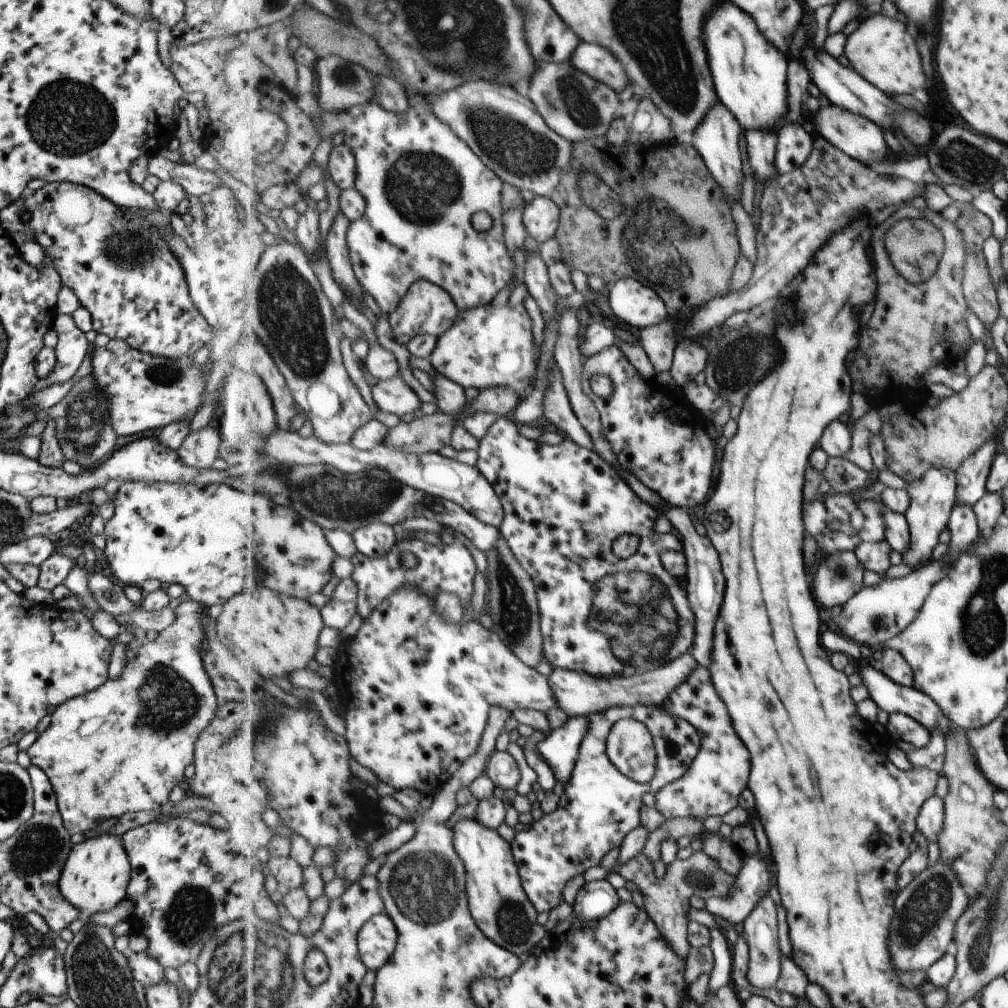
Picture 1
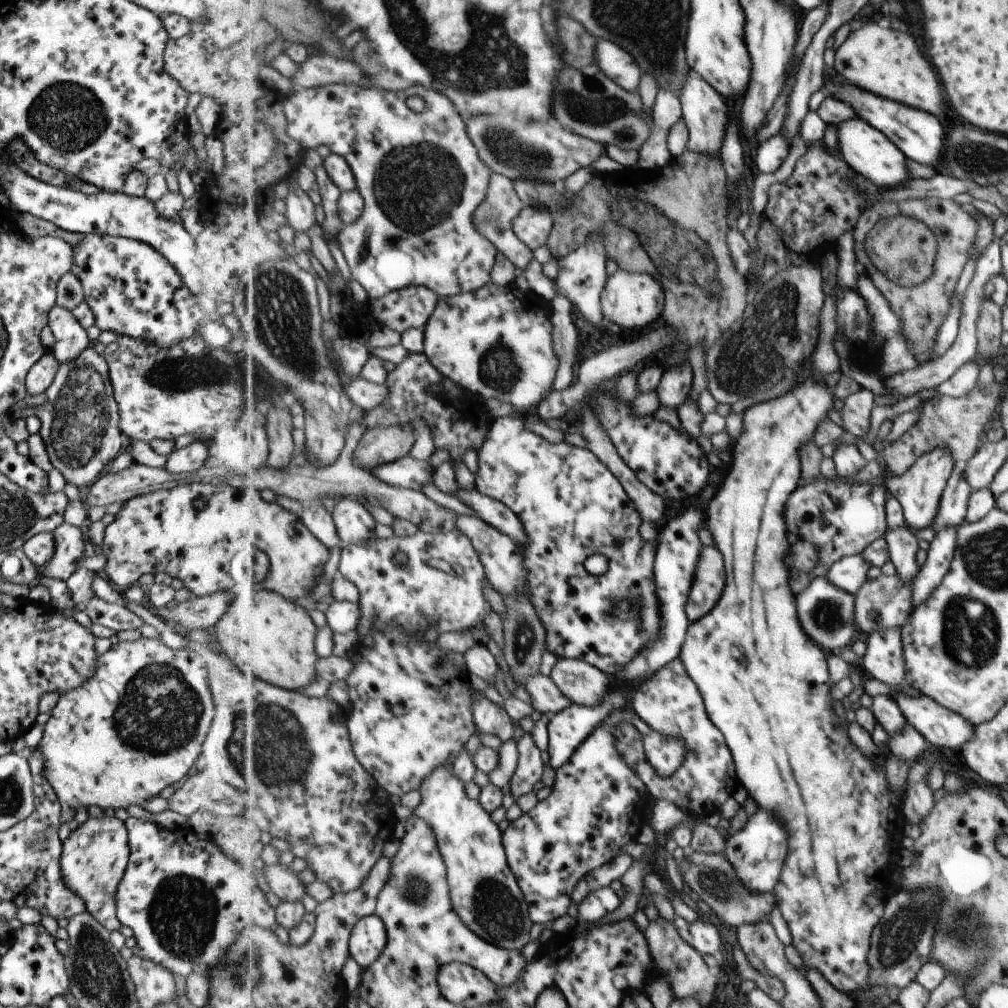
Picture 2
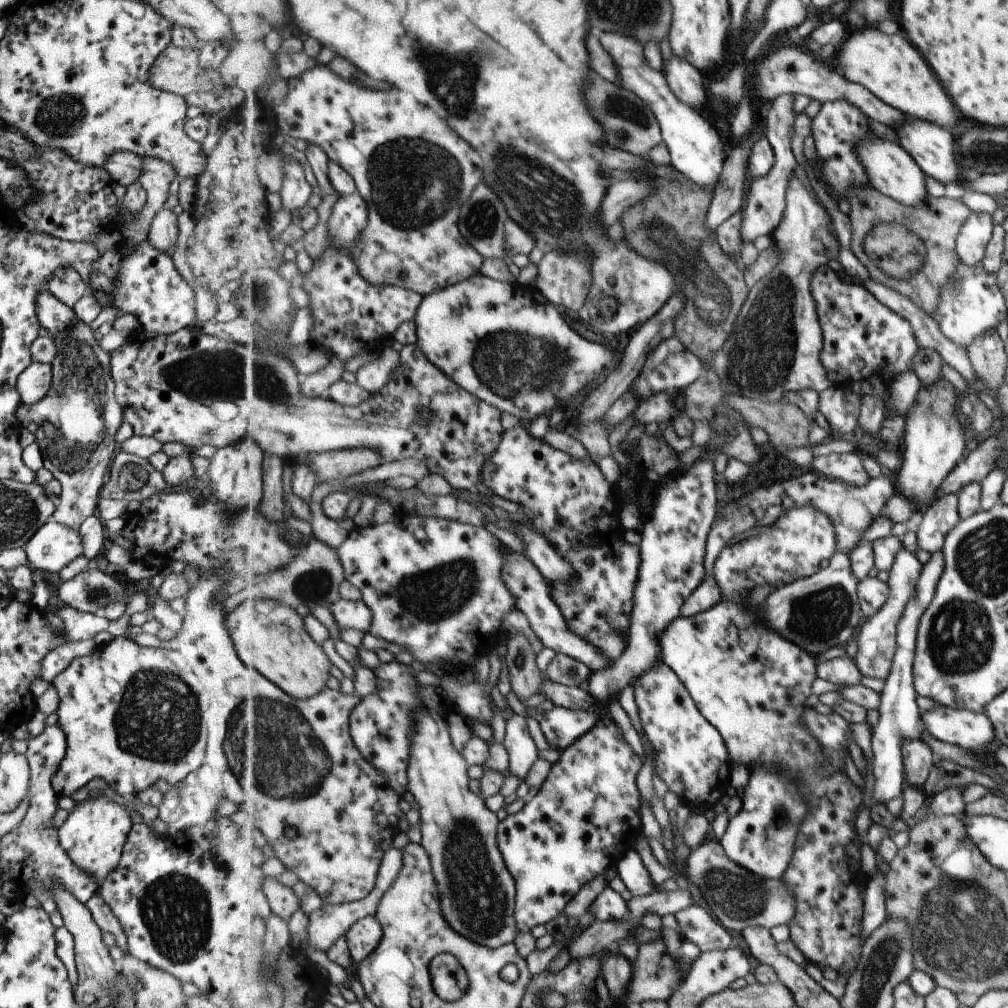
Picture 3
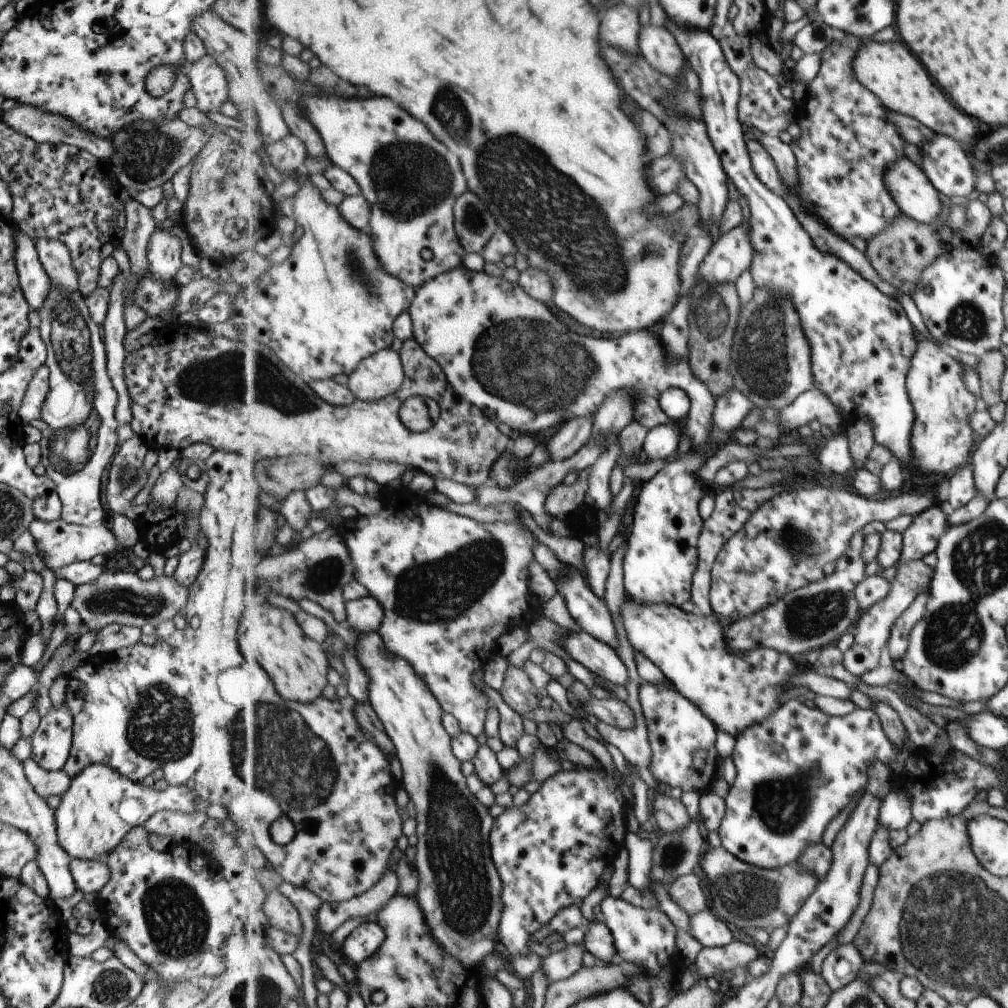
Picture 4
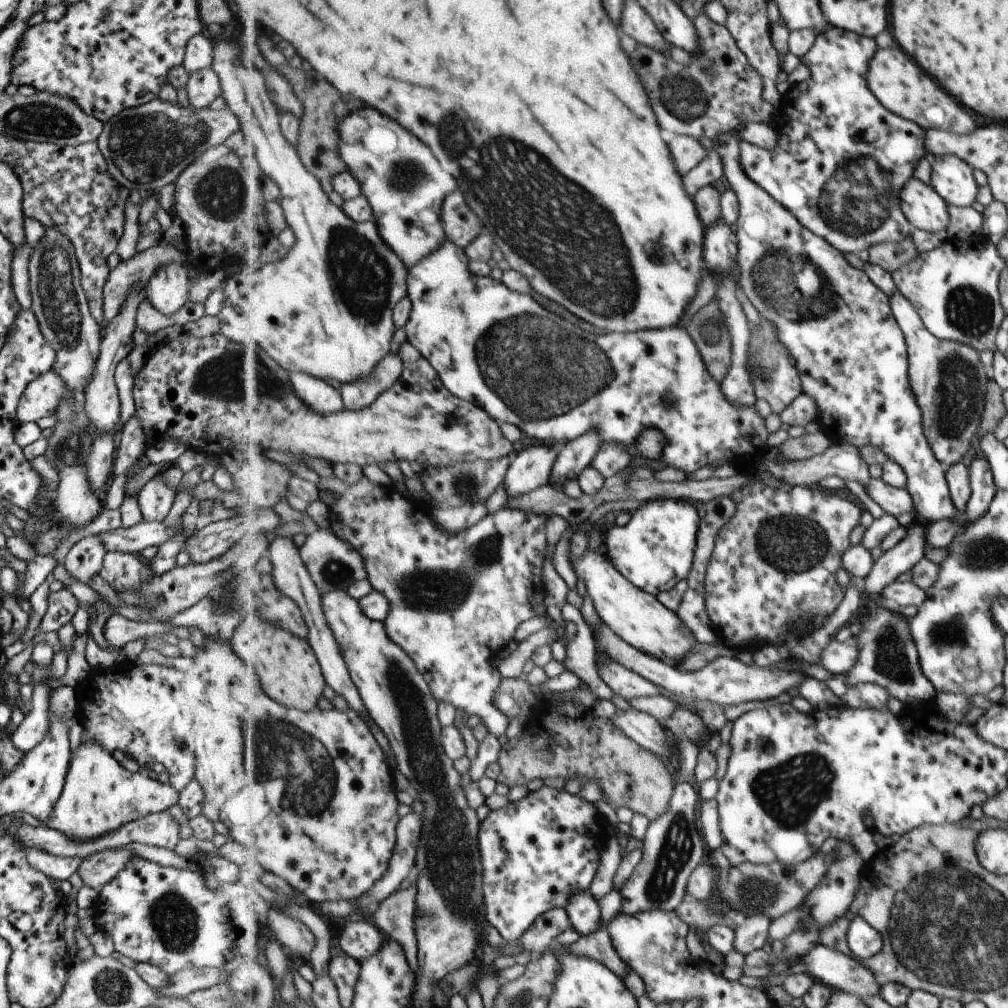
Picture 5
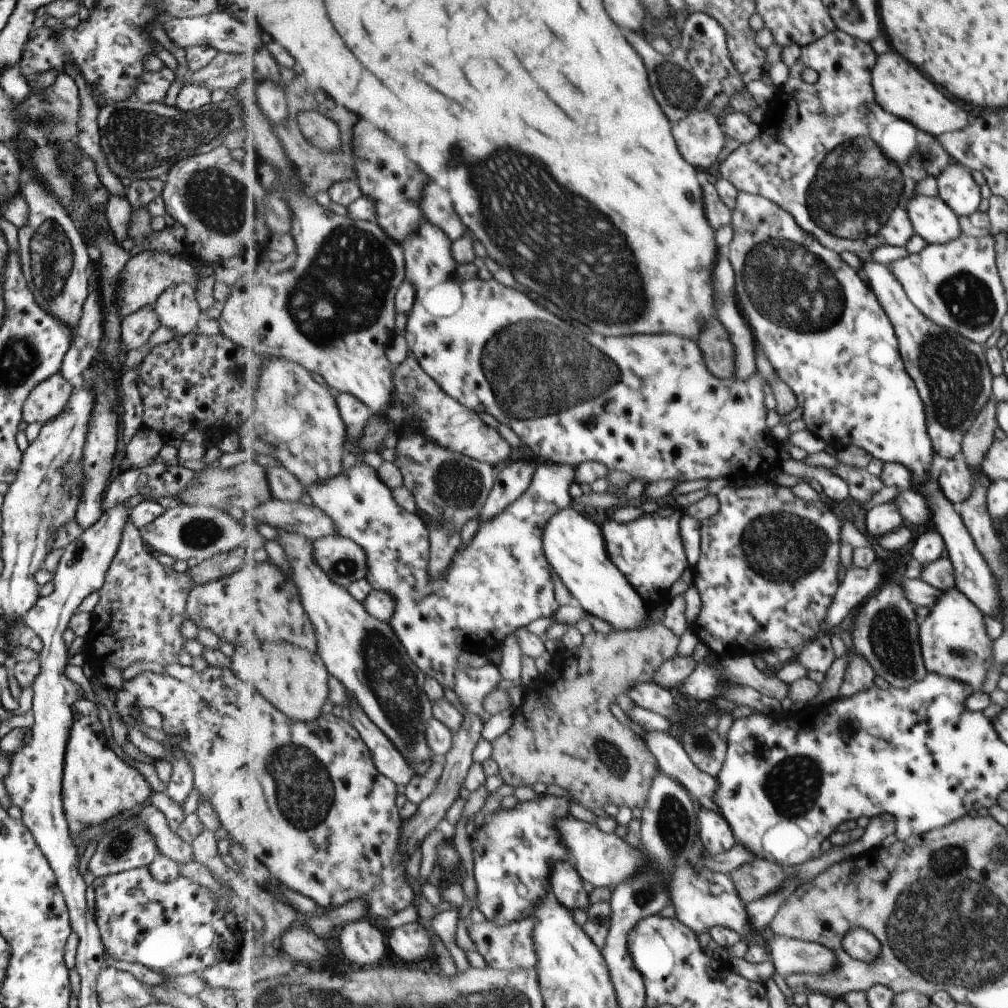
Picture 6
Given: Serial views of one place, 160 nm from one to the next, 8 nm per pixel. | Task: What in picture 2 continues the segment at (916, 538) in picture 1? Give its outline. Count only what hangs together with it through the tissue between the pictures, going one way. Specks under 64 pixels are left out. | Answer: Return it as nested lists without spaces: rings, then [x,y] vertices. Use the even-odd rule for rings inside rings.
[[[937,446],[931,452],[921,454],[921,457],[909,466],[909,472],[893,479],[882,479],[890,495],[901,502],[910,532],[923,530],[927,526],[931,527],[931,522],[935,521],[936,515],[939,513],[940,498],[952,475],[953,460],[951,460],[951,456],[947,447]]]

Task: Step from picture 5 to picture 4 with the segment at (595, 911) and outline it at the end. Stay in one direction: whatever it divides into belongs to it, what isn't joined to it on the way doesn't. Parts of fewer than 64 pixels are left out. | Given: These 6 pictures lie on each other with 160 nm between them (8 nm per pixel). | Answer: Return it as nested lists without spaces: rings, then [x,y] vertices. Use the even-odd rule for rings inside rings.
[[[604,922],[589,923],[588,930],[584,934],[583,944],[589,953],[605,963],[619,960],[613,934]]]

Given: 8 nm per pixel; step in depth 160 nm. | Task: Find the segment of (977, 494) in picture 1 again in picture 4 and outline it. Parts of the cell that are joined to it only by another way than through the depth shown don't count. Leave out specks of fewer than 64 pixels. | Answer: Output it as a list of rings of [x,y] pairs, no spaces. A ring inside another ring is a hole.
[[[929,506],[915,514],[911,524],[903,532],[904,544],[897,566],[903,562],[923,559],[923,556],[934,552],[938,537],[947,530],[947,518],[940,506]]]

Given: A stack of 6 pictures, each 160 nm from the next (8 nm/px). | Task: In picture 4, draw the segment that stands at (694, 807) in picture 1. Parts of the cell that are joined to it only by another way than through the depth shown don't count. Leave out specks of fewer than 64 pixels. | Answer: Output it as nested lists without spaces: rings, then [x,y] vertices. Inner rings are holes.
[[[645,682],[640,687],[640,702],[654,753],[651,766],[654,778],[671,788],[707,793],[717,779],[716,771],[720,766],[717,761],[716,724],[693,702],[681,695],[672,683],[671,686],[665,686]]]

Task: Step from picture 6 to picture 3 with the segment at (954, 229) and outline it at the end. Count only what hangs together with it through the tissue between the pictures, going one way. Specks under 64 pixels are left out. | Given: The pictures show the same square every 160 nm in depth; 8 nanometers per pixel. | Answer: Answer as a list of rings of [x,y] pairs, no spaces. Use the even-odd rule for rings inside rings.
[[[877,136],[859,148],[859,156],[861,156],[863,166],[867,168],[871,186],[876,190],[909,208],[915,208],[923,202],[923,196],[925,196],[923,172],[919,170],[918,164],[912,159],[909,152],[904,150],[900,144],[895,144],[891,140],[883,140]]]

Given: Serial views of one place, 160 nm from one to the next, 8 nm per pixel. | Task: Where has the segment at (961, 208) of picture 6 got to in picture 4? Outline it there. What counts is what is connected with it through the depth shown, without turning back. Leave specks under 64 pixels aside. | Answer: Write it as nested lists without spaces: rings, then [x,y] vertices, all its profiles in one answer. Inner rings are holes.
[[[936,134],[933,140],[918,146],[918,150],[921,154],[920,170],[931,180],[937,191],[948,198],[955,196],[968,198],[973,191],[973,170],[971,170],[971,164],[956,139]]]

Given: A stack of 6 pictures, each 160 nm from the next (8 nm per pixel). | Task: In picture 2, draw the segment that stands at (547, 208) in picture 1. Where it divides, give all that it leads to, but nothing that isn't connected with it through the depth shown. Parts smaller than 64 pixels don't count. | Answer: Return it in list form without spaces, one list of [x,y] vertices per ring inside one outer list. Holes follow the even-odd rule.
[[[526,206],[513,220],[513,232],[521,238],[533,252],[548,244],[549,236],[553,231],[554,212],[545,212]]]

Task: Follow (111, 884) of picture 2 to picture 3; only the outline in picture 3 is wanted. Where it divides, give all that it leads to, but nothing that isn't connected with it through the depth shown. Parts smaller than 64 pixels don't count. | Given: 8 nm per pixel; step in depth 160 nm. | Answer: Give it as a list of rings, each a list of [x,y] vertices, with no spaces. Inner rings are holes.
[[[103,794],[93,799],[77,802],[73,810],[67,812],[67,818],[56,829],[60,848],[71,858],[71,862],[85,874],[89,874],[97,885],[101,885],[105,876],[117,866],[121,848],[132,826],[126,806],[109,801]],[[95,893],[91,896],[84,905],[91,916],[95,925],[101,930],[106,932],[111,938],[115,938],[115,946],[117,946],[123,954],[127,954],[127,942],[125,934],[123,934],[119,922],[115,916],[111,914],[111,910],[103,903],[101,896]]]

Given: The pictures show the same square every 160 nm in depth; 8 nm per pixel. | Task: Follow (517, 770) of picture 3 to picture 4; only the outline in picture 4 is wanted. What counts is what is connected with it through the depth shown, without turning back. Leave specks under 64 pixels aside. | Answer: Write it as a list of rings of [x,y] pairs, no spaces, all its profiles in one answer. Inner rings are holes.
[[[387,500],[381,512],[375,512],[369,515],[358,514],[352,521],[352,526],[347,528],[342,526],[342,535],[345,543],[349,546],[349,552],[351,552],[353,564],[355,564],[355,579],[359,580],[369,590],[369,595],[379,600],[379,603],[383,606],[385,616],[379,632],[389,650],[413,664],[413,668],[419,672],[421,678],[428,684],[429,689],[436,696],[437,701],[444,708],[444,711],[453,714],[459,720],[464,733],[471,734],[480,740],[485,740],[485,720],[488,718],[488,712],[491,708],[499,710],[499,714],[501,715],[500,736],[502,742],[507,747],[515,748],[517,742],[519,742],[519,738],[525,732],[525,728],[523,728],[523,716],[509,707],[509,704],[505,703],[501,693],[491,688],[489,684],[483,684],[483,688],[479,688],[475,684],[475,672],[479,668],[485,670],[485,666],[488,666],[488,663],[499,654],[499,650],[496,647],[505,634],[511,633],[514,629],[528,629],[541,616],[542,604],[539,603],[537,596],[529,588],[529,564],[531,564],[532,560],[535,560],[533,557],[535,556],[533,554],[533,548],[540,543],[538,539],[519,523],[495,522],[494,524],[487,524],[487,522],[477,522],[473,518],[436,507],[429,502],[419,504],[419,506],[415,504],[412,507],[408,505],[397,507],[394,501]]]

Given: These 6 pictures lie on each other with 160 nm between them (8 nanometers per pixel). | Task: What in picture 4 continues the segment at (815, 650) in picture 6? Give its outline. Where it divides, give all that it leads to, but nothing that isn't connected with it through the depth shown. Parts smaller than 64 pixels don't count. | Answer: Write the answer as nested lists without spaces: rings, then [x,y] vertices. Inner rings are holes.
[[[921,559],[903,562],[903,564],[898,565],[896,568],[898,573],[892,581],[889,595],[884,600],[877,602],[872,608],[869,608],[864,615],[860,616],[855,630],[852,631],[854,641],[851,647],[844,652],[843,664],[853,676],[863,676],[863,674],[867,674],[867,672],[871,672],[871,670],[879,667],[883,648],[888,646],[891,630],[895,626],[895,622],[899,620],[899,616],[909,608],[909,604],[919,594],[928,592],[933,572]]]

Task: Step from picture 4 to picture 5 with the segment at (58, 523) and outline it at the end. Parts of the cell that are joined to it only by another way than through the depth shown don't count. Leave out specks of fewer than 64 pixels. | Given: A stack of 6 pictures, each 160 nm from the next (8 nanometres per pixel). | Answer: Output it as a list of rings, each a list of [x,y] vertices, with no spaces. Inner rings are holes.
[[[141,519],[127,528],[118,527],[111,532],[99,533],[98,539],[106,551],[132,553],[141,552],[143,548],[149,548],[149,546],[158,547],[163,541],[177,533],[179,530],[166,528],[161,522],[147,523]]]

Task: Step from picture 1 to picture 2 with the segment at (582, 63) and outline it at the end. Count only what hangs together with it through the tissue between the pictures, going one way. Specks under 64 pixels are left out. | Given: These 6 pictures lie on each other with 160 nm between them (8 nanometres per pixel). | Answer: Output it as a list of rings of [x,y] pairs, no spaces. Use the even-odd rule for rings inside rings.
[[[599,40],[595,50],[595,60],[599,62],[605,74],[609,74],[609,78],[625,90],[631,93],[640,90],[641,80],[644,77],[643,70],[631,58],[631,54],[625,52],[619,44],[609,40]]]

